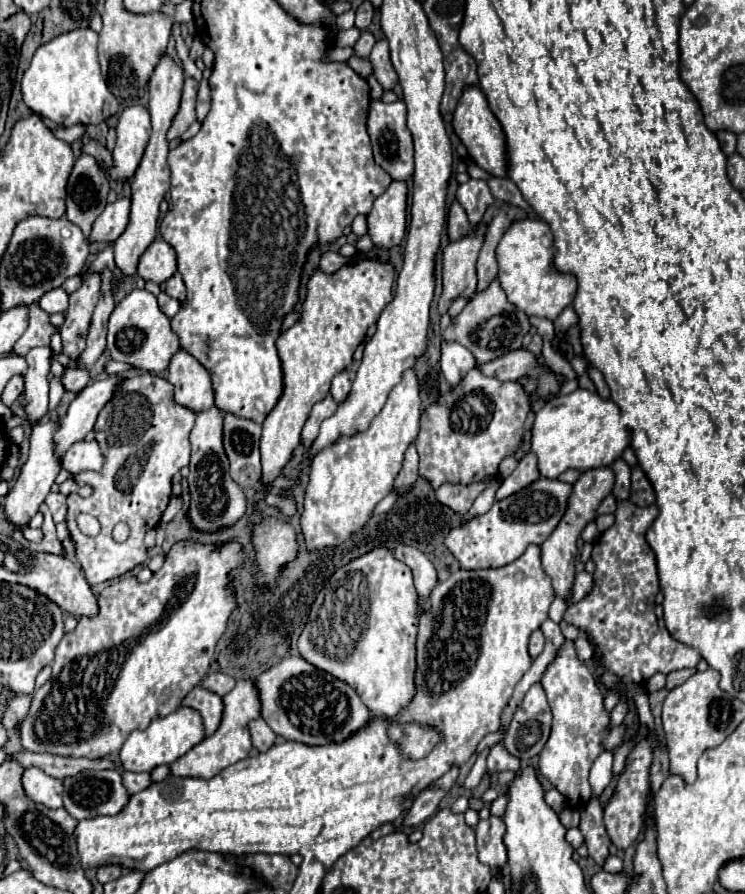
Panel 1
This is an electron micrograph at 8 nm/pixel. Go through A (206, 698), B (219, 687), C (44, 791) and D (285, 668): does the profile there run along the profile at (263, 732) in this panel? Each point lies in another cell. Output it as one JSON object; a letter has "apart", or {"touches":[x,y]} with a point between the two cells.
{"A":"apart","B":"apart","C":"apart","D":{"touches":[268,725]}}

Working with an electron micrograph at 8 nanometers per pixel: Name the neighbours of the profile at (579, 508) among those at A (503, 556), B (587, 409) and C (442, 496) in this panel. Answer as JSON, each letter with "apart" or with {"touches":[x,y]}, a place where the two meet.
{"A":{"touches":[560,517]},"B":{"touches":[596,468]},"C":"apart"}

